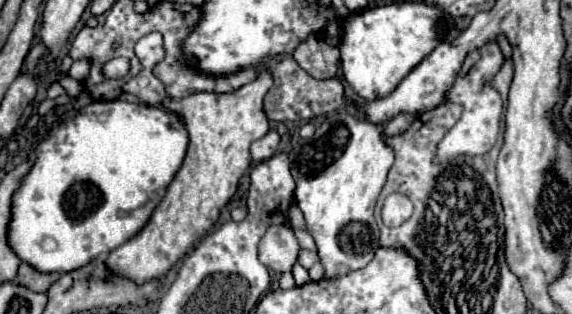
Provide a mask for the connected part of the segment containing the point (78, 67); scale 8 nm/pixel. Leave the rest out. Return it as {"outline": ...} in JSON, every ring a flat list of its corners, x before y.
{"outline":[[80,59,80,61,74,61,72,63,72,67,70,67,70,71,66,75,70,75,72,79,76,79,76,81,82,83,86,79,86,75,88,75,88,69,90,69,88,61,86,59]]}

